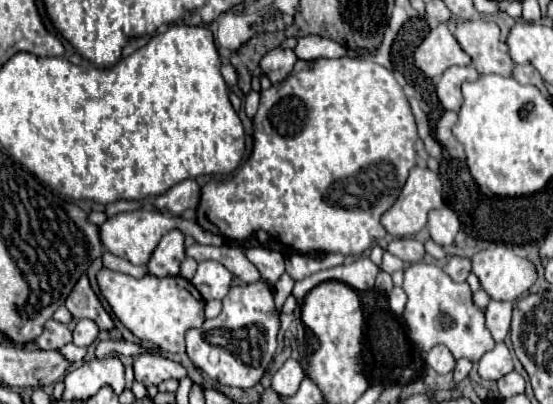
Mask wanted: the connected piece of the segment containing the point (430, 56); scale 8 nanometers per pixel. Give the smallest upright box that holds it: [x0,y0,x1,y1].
[415,24,471,78]

